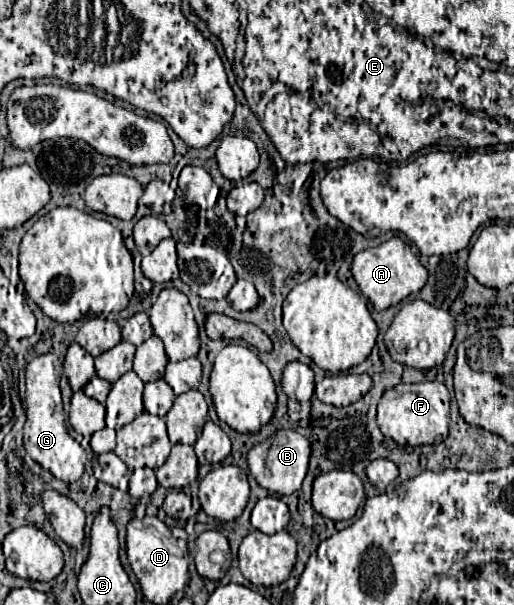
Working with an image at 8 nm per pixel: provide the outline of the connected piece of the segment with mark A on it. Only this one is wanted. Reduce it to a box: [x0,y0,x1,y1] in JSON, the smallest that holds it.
[352,236,428,310]

